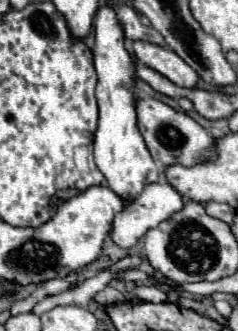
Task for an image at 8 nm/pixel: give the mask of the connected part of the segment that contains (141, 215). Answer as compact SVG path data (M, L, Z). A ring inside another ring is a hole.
M156 182L144 188L140 196L126 202L126 208L114 218L110 238L120 248L132 248L136 242L160 222L168 220L174 212L182 210L184 200L168 182Z

